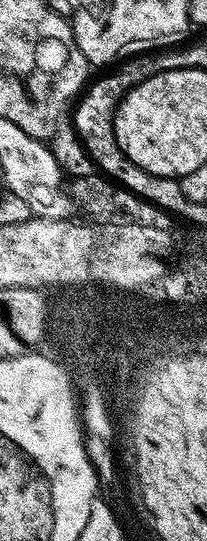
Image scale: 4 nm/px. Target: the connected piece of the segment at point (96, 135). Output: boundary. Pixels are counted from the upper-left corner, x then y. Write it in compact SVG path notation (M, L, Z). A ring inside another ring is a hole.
M156 50L149 51L149 53L149 56L140 56L144 54L129 55L123 62L117 63L111 70L105 71L108 73L101 80L93 79L75 105L75 108L77 107L76 114L74 113L76 133L95 167L104 176L112 172L112 138L115 136L112 119L116 116L117 104L130 89L146 82L146 78L150 78L162 70L161 53Z

